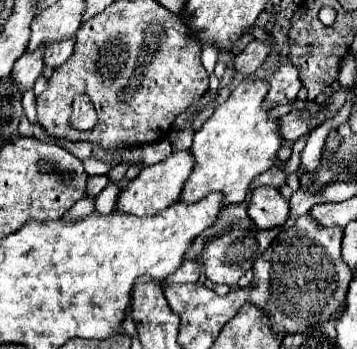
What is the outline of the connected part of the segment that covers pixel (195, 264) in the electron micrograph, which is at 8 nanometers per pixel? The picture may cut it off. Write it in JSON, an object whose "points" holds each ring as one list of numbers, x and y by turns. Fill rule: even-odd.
{"points":[[187,259,171,277,165,279,165,283,193,283,199,279,199,261]]}

